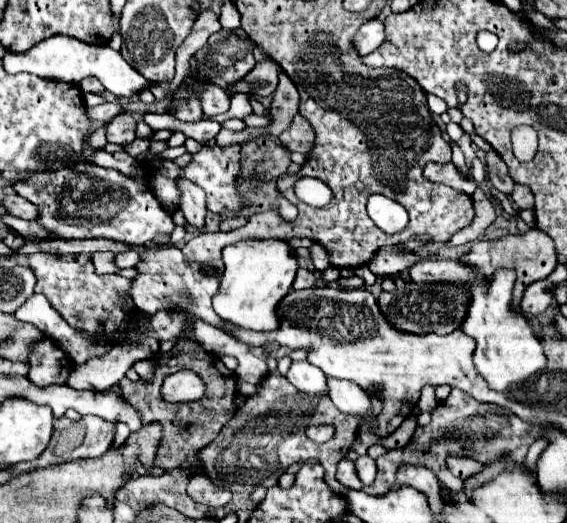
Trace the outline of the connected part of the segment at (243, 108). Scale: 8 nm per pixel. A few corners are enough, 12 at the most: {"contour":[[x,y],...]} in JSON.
{"contour":[[248,94],[231,97],[226,113],[204,118],[222,124],[231,118],[243,120],[253,113]]}

